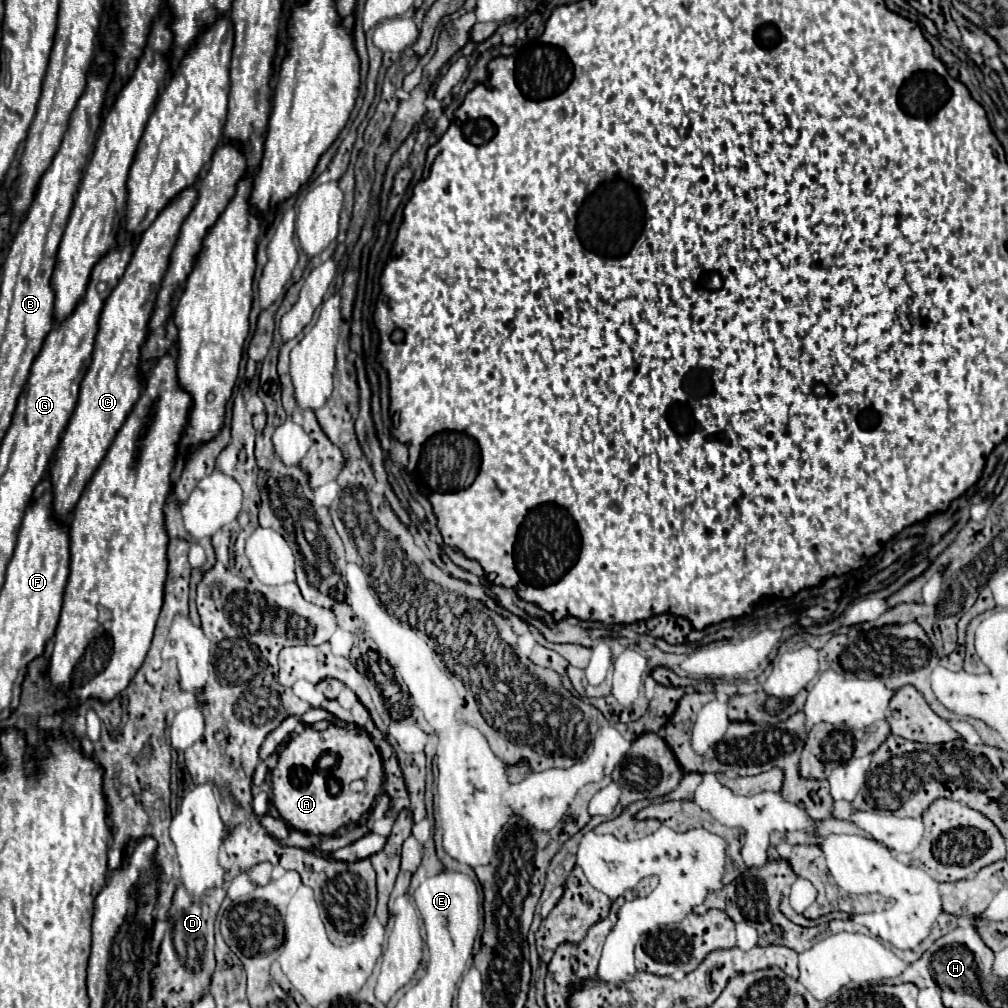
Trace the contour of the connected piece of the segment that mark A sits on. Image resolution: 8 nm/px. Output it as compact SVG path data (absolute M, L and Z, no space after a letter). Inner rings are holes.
M330 724L318 732L306 726L290 738L278 756L278 764L272 770L272 802L292 828L316 836L330 836L340 826L358 822L372 808L382 788L382 778L380 752L364 728ZM354 780L364 782L362 792L350 788Z

